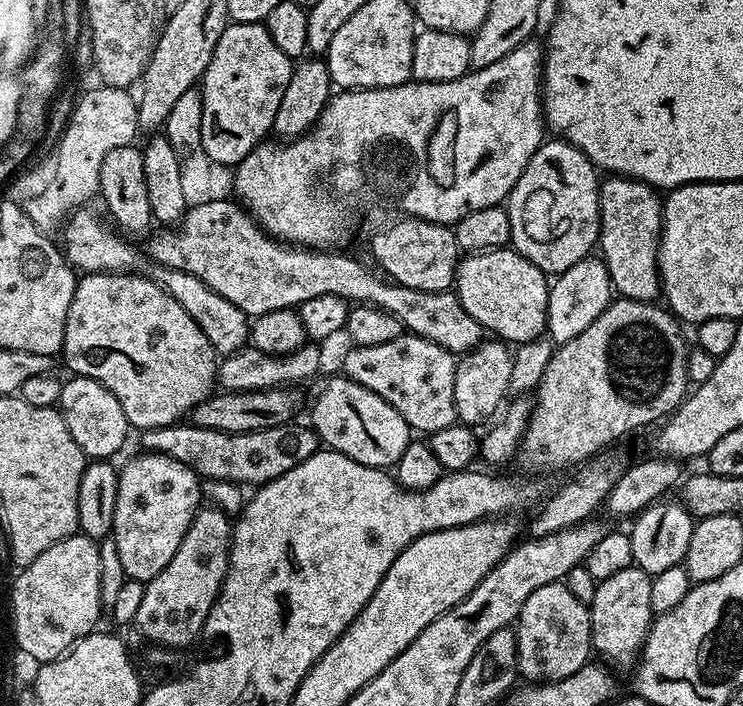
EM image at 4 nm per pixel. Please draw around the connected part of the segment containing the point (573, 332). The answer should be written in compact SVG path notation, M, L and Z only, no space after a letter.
M589 254L586 259L580 260L570 270L559 273L551 281L548 289L548 326L547 335L553 345L559 346L570 342L570 338L578 338L602 310L606 310L614 299L612 279L608 267L603 259Z

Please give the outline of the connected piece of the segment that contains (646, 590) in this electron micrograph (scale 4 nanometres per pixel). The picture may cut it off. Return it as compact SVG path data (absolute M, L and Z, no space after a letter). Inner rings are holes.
M635 566L618 570L618 574L613 574L611 578L597 583L596 593L590 605L592 651L601 661L609 665L629 664L632 666L637 663L640 650L644 647L644 639L648 637L654 619L650 606L651 585L652 577Z

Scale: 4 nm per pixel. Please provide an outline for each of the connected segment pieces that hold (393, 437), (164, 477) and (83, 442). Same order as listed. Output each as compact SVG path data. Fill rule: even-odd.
M343 374L330 377L321 386L312 404L310 427L325 449L346 454L346 458L354 458L362 466L385 470L395 469L402 454L406 454L406 446L414 440L413 429L390 402Z
M144 452L139 455L125 468L119 469L118 502L114 506L110 538L117 544L118 557L122 560L122 569L125 570L127 579L147 582L153 580L168 565L170 558L174 558L178 546L182 544L182 538L186 536L186 530L190 528L190 522L202 504L200 501L202 480L192 469L162 452Z
M75 374L69 375L60 385L60 403L58 410L66 422L66 430L70 430L70 438L78 442L85 457L92 460L108 460L128 440L130 425L126 418L126 410L122 410L122 402L106 390L94 378L86 378Z

